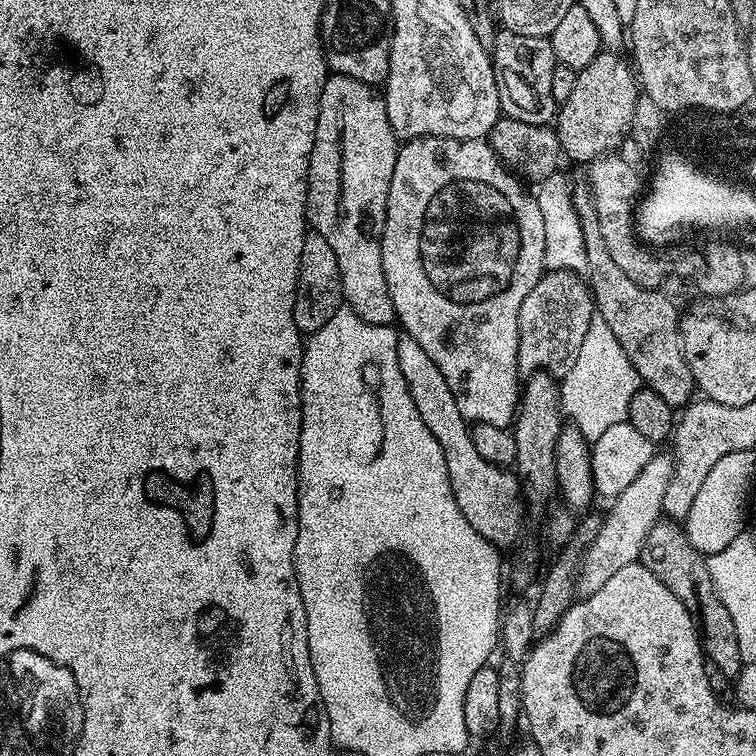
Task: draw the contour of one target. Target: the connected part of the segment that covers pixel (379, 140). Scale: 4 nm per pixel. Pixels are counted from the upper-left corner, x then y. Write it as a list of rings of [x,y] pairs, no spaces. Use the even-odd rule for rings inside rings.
[[[329,75],[320,99],[314,150],[308,156],[306,220],[311,231],[322,234],[322,238],[330,242],[330,250],[334,250],[338,258],[345,305],[366,322],[389,326],[395,325],[397,318],[382,270],[380,235],[386,222],[386,198],[390,194],[390,178],[394,178],[397,147],[398,137],[390,126],[383,95],[373,85],[358,82],[358,78]]]

